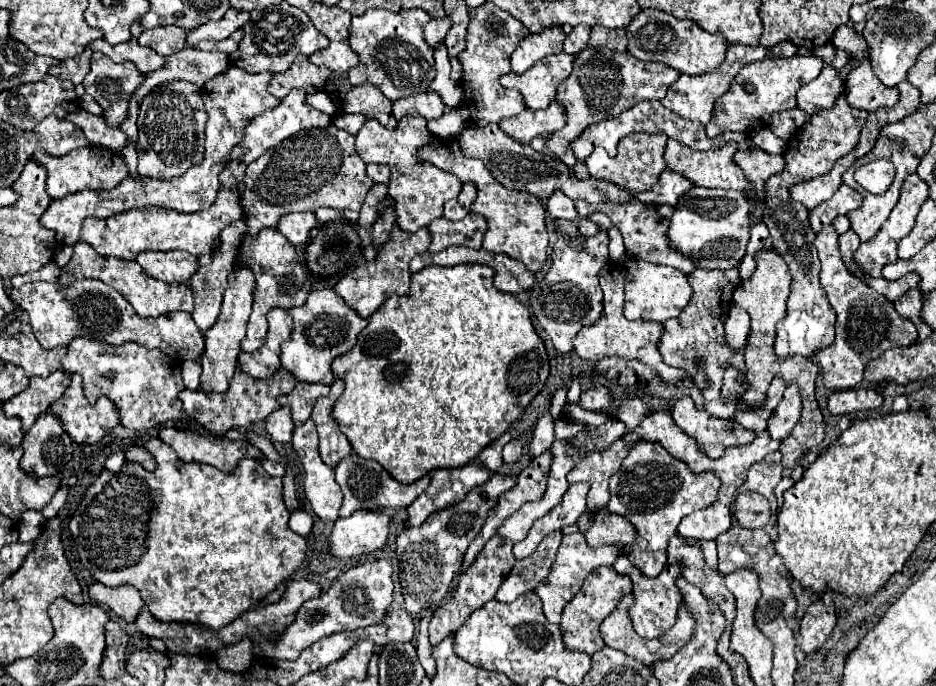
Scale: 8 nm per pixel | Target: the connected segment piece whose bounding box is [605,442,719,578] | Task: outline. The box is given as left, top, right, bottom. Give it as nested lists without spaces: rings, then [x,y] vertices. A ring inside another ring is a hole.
[[[637,442],[625,456],[619,472],[615,472],[615,476],[609,480],[611,500],[605,510],[613,514],[627,514],[627,520],[637,530],[637,540],[623,548],[623,554],[645,576],[655,578],[667,564],[667,540],[677,534],[681,518],[713,504],[717,490],[719,478],[713,472],[693,476],[687,464],[667,456],[663,446]]]

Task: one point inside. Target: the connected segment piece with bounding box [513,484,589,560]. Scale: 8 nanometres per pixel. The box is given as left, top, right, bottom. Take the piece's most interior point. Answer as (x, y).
(573, 504)

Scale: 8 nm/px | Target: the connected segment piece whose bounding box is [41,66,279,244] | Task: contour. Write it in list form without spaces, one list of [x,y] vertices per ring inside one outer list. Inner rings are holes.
[[[231,66],[227,72],[207,80],[207,84],[201,88],[201,98],[205,104],[205,110],[209,114],[207,128],[205,128],[205,160],[203,164],[197,164],[189,168],[183,176],[171,178],[171,180],[151,180],[151,178],[131,178],[123,180],[119,188],[113,190],[83,190],[75,194],[67,194],[59,200],[53,200],[51,206],[41,216],[41,226],[55,230],[57,242],[61,244],[75,244],[79,240],[81,222],[87,216],[107,218],[123,210],[141,208],[141,206],[163,206],[163,208],[175,208],[179,212],[199,212],[209,208],[217,200],[217,192],[221,190],[219,174],[227,168],[231,160],[231,150],[243,140],[243,132],[247,124],[257,114],[263,114],[269,108],[275,108],[279,100],[267,92],[267,84],[273,76],[269,72],[263,74],[249,74],[241,68]]]

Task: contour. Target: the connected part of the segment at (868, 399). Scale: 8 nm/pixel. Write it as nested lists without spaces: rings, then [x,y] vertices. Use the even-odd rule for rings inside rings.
[[[853,388],[833,392],[829,398],[829,412],[831,414],[847,414],[859,410],[875,410],[883,404],[883,394],[875,388]]]

